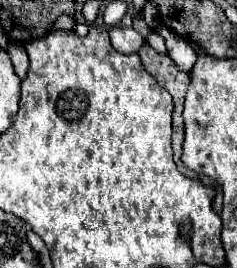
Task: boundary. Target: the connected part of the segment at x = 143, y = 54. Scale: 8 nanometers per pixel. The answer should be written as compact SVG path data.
M144 44L138 50L144 68L158 80L158 84L162 88L166 88L172 98L174 98L174 122L172 122L172 148L174 148L174 162L176 166L186 174L184 164L180 162L180 154L182 154L182 138L184 138L184 120L182 120L182 104L184 104L184 96L190 84L190 74L184 74L180 70L176 70L172 66L172 60L164 54L158 54L152 46Z

